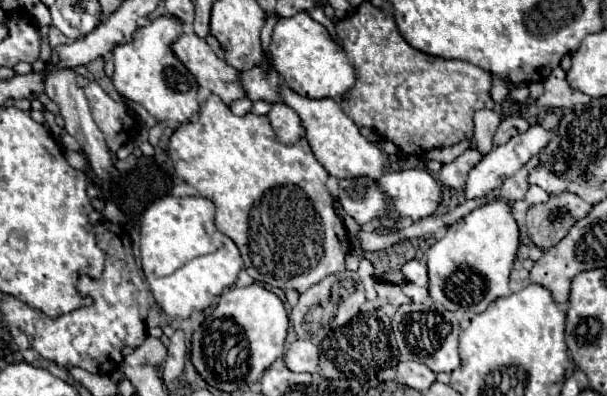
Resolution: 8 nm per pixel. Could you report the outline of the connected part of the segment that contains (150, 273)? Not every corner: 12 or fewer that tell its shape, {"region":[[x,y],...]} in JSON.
{"region":[[203,196],[153,202],[143,272],[171,318],[209,308],[243,268]]}

